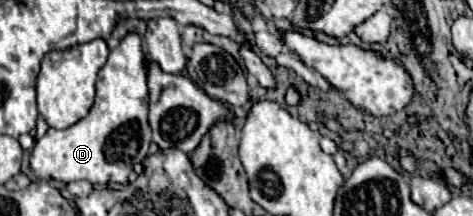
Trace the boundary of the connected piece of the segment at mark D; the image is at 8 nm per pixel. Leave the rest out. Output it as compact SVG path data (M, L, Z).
M128 33L116 49L110 51L106 65L98 73L96 81L96 101L94 107L90 109L88 117L80 119L68 129L48 129L46 135L36 141L32 155L30 155L30 167L32 173L38 179L54 179L60 183L68 181L78 181L86 179L90 183L106 185L106 183L124 183L134 165L138 165L146 155L148 147L152 143L152 129L148 123L148 101L150 101L150 91L148 91L148 59L142 49L142 39L138 33Z

